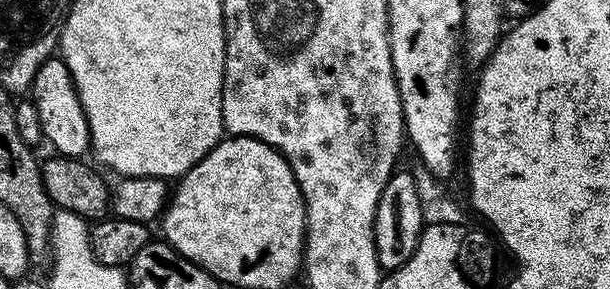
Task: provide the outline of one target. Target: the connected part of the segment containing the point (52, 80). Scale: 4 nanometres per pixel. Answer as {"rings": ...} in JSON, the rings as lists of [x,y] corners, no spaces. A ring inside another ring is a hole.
{"rings":[[[62,57],[47,59],[41,65],[41,69],[37,69],[37,77],[33,77],[31,82],[29,101],[37,109],[37,117],[41,117],[44,140],[48,144],[51,142],[58,154],[68,155],[71,159],[88,154],[91,134],[85,117],[85,109],[79,100],[79,94],[67,63]]]}

